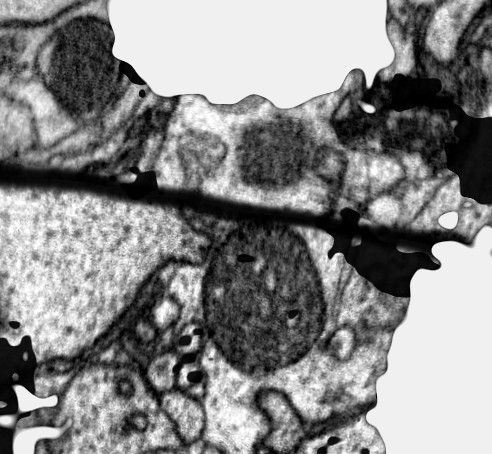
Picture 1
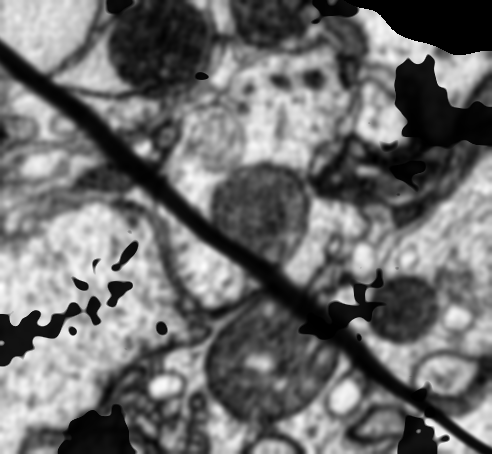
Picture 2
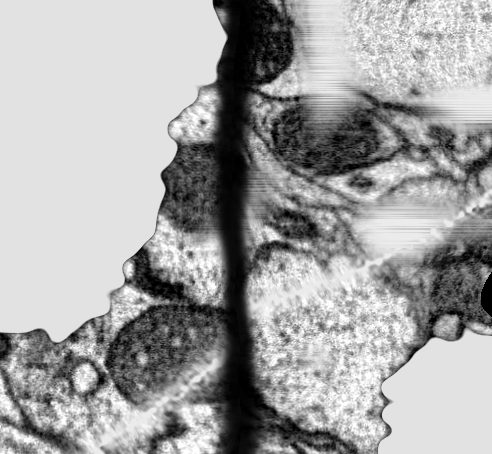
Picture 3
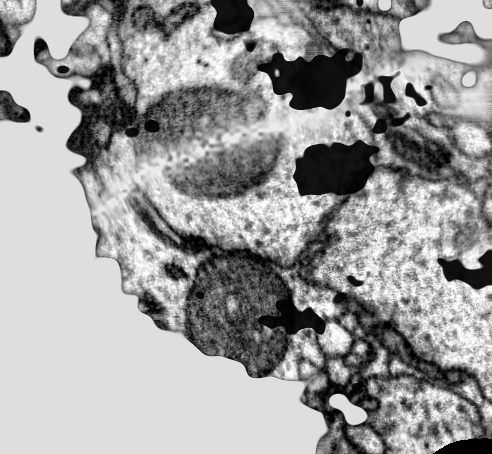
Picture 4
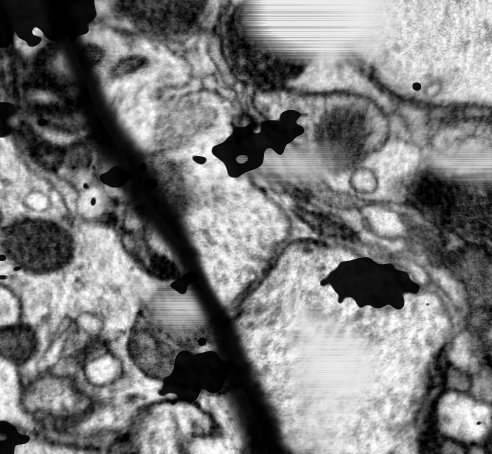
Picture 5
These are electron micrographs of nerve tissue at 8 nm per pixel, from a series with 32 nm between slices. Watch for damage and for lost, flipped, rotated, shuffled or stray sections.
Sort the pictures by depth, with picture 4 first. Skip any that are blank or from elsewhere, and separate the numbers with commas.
4, 5, 2, 3, 1

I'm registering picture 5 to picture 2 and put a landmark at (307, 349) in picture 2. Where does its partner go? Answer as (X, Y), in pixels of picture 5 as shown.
(166, 338)

